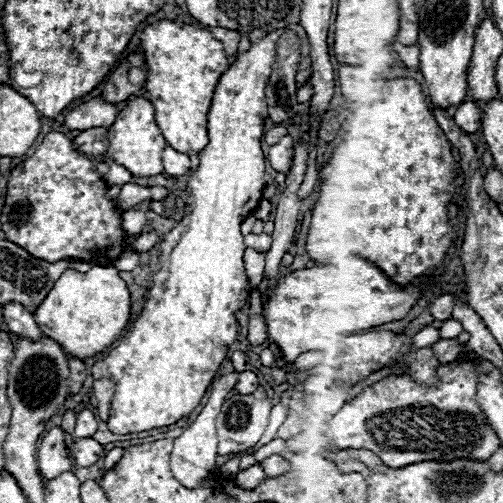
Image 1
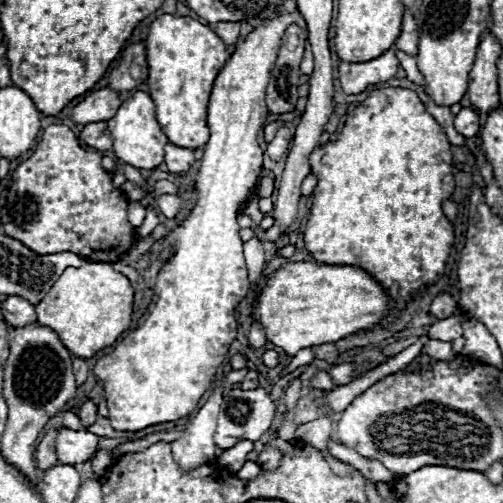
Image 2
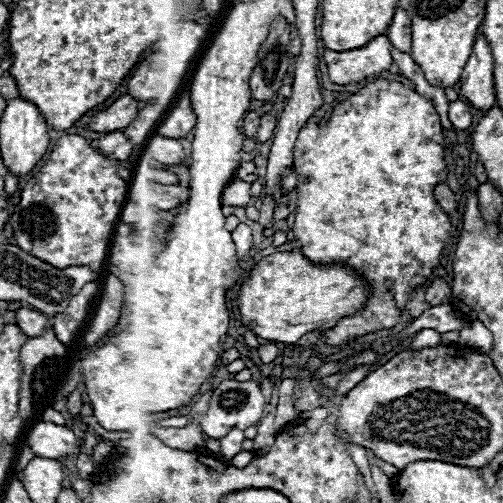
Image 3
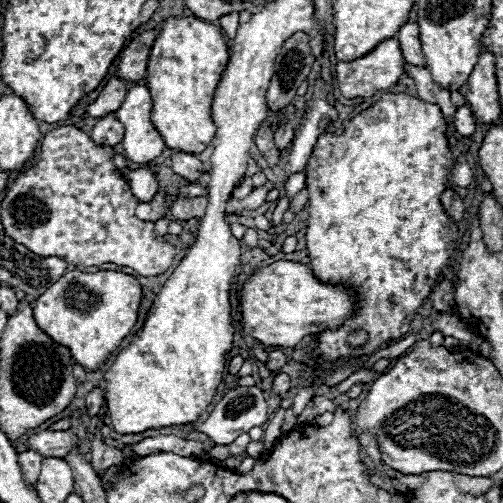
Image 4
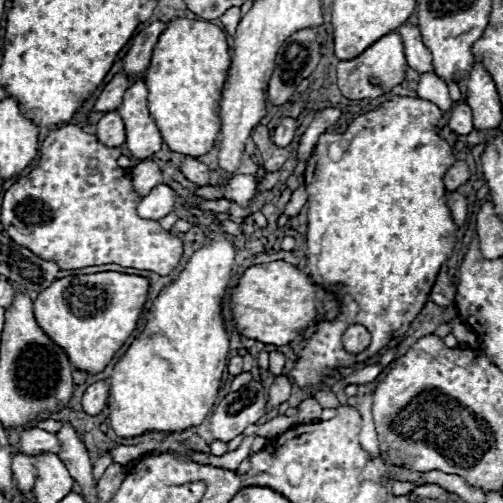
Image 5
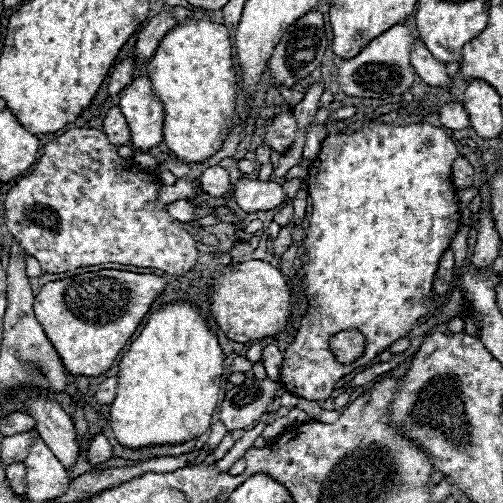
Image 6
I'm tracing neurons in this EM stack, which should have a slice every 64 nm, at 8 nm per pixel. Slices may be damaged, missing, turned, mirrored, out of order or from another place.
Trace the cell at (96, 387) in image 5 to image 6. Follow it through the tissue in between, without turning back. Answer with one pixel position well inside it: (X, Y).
(105, 395)

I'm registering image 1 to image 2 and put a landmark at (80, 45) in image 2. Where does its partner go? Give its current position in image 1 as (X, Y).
(80, 49)

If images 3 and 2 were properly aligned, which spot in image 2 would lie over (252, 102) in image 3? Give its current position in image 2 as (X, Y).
(268, 115)

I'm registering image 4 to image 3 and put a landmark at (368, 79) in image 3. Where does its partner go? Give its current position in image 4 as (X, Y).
(378, 89)

